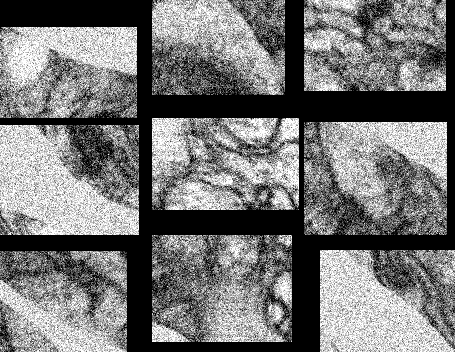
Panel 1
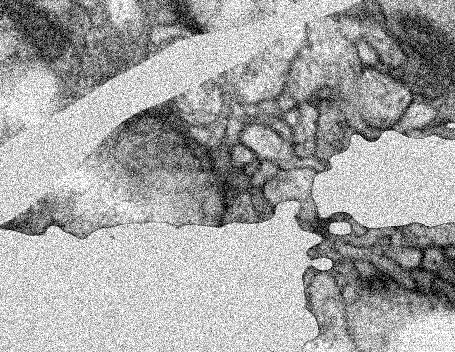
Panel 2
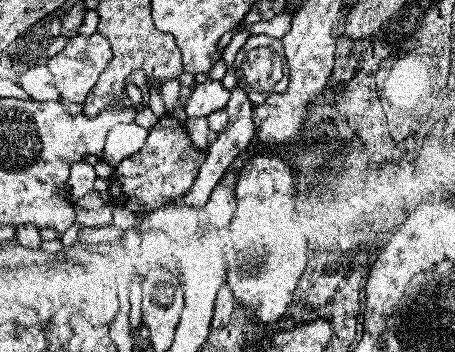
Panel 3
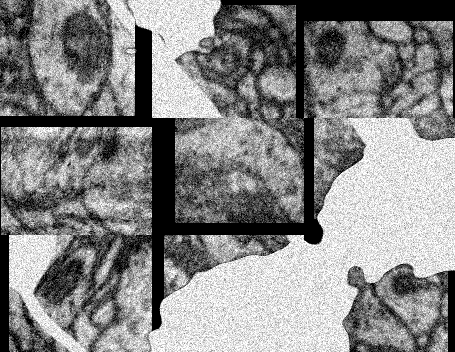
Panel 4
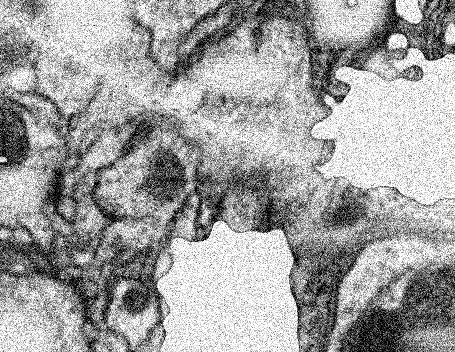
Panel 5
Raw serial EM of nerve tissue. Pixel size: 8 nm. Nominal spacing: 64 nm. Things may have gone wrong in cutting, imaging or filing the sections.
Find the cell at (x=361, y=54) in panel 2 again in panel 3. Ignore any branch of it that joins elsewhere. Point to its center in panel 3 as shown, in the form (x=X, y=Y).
(x=90, y=24)

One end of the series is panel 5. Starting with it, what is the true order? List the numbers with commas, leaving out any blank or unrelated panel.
5, 4, 3, 1, 2

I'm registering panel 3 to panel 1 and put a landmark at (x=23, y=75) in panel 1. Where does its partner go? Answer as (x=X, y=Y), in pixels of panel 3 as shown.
(x=405, y=100)

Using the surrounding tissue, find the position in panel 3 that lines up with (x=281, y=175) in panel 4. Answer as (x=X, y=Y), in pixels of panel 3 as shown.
(x=389, y=280)

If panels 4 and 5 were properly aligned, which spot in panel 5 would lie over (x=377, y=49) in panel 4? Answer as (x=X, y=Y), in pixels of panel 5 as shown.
(x=119, y=174)

